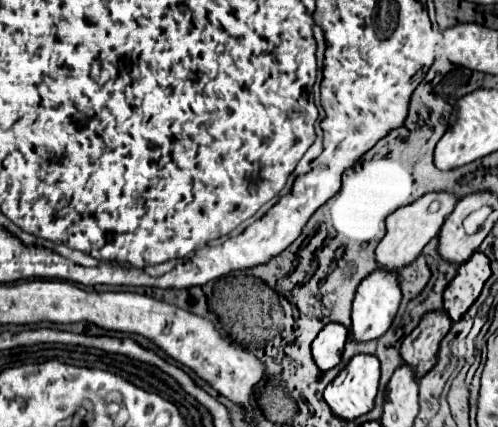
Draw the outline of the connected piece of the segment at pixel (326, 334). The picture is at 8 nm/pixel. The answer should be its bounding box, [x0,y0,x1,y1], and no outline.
[312,322,348,370]

